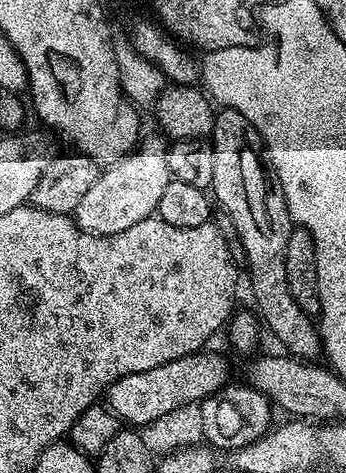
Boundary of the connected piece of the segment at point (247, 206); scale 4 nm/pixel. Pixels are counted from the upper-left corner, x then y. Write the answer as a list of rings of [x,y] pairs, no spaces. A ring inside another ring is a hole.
[[[225,107],[213,118],[211,144],[215,151],[211,193],[216,204],[235,223],[247,251],[247,272],[249,285],[253,288],[253,301],[257,304],[256,312],[264,328],[277,336],[279,344],[285,345],[284,352],[288,356],[316,362],[323,353],[321,331],[314,318],[308,317],[303,307],[295,303],[295,295],[291,295],[287,283],[287,243],[295,226],[287,211],[283,187],[269,164],[263,139],[239,111]]]

